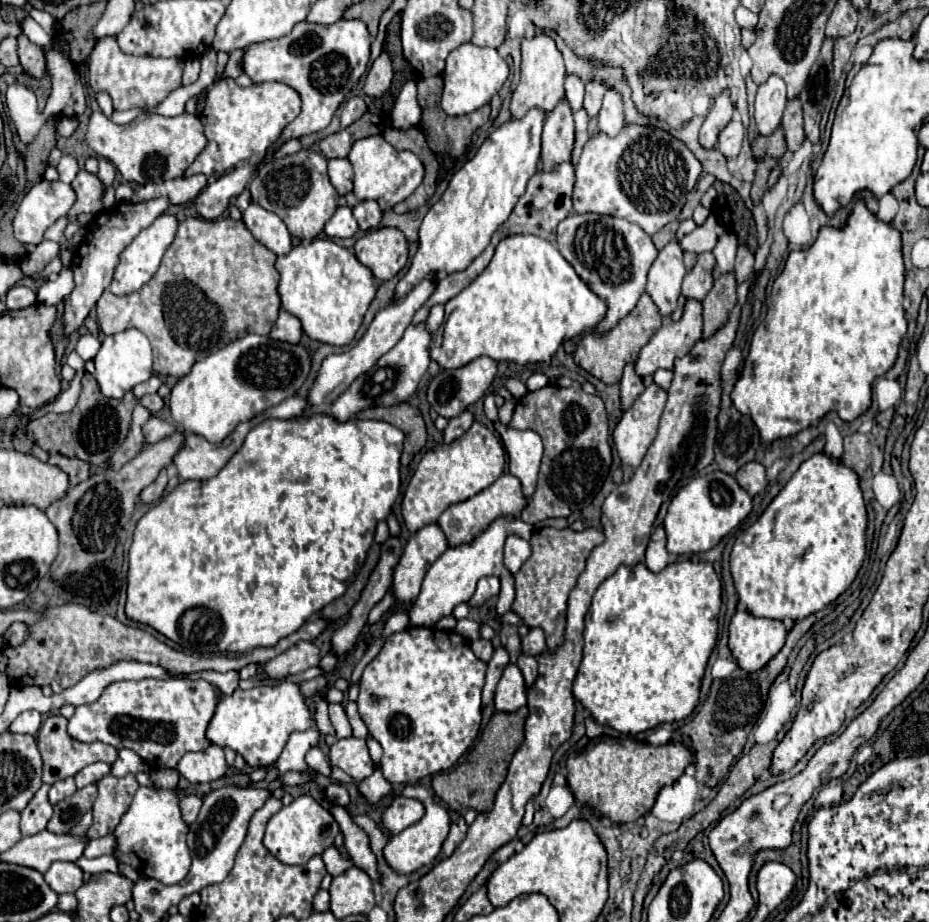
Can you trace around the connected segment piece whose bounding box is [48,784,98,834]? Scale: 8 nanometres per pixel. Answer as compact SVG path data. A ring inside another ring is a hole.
M88 784L82 790L76 790L72 796L64 798L54 806L54 816L48 822L48 830L56 834L66 834L72 826L76 826L86 812L92 810L96 800L96 784Z

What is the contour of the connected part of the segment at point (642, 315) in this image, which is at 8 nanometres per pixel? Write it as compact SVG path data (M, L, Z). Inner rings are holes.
M644 292L636 304L636 308L622 318L614 328L610 328L604 334L594 334L592 330L586 332L574 352L574 362L578 366L582 366L584 370L588 370L592 376L600 378L606 384L614 384L622 378L622 370L628 362L634 362L638 358L638 352L642 350L642 346L648 344L650 336L662 326L662 316L660 310L656 308L656 304L652 302L652 298Z

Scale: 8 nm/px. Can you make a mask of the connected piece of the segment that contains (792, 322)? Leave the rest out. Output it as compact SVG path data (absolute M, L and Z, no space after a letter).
M864 202L854 206L842 230L826 226L812 246L790 252L782 274L772 286L772 316L756 328L750 354L732 390L736 410L750 416L756 428L760 428L760 440L764 440L766 448L778 438L798 434L832 410L844 422L852 422L870 408L872 382L892 368L906 334L902 288L900 232L870 214Z

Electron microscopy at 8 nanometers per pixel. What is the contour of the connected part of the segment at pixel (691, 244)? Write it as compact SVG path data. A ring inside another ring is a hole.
M710 214L702 226L698 226L694 232L686 234L680 240L680 246L682 246L682 250L702 254L702 252L708 252L708 250L712 250L716 246L718 236L722 232L724 232L724 226L716 220L716 216Z

